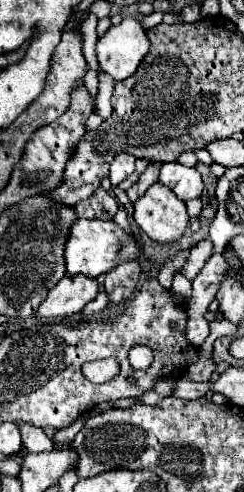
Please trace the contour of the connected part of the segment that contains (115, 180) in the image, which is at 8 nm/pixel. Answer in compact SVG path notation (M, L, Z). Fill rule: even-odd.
M118 154L110 166L110 182L112 186L118 186L122 180L126 180L134 172L134 156L130 154Z

